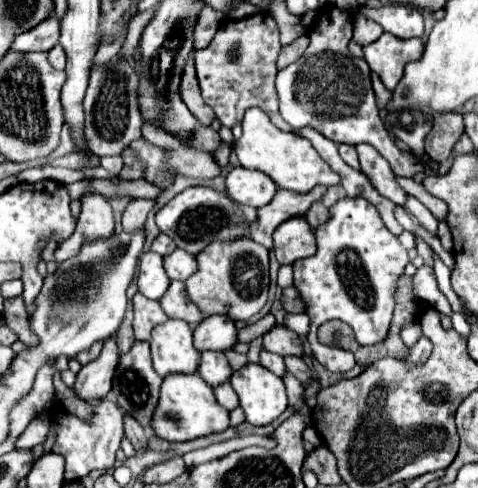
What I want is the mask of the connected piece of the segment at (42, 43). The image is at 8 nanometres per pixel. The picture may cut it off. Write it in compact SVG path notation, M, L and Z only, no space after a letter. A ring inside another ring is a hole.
M50 14L50 18L40 22L40 26L36 26L34 30L20 34L12 44L12 50L18 50L18 52L36 52L36 50L48 52L58 44L58 38L60 38L60 22L58 22L56 14Z

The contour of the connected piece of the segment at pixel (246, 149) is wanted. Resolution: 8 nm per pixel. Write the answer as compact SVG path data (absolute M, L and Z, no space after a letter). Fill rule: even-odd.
M248 108L242 120L242 136L234 144L236 156L244 168L260 170L268 174L278 188L296 190L296 192L308 192L316 184L338 184L340 178L328 164L320 158L320 154L314 150L314 146L292 132L282 132L272 124L272 120L264 114L260 108Z

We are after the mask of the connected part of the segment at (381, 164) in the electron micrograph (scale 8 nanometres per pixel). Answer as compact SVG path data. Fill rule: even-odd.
M358 144L356 146L358 156L360 156L360 168L362 174L368 176L372 186L398 206L404 206L406 202L406 192L396 184L396 176L392 174L388 162L368 144Z

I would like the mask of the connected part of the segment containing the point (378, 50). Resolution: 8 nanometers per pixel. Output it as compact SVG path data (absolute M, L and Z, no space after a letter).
M384 32L376 42L364 46L364 58L372 72L380 76L388 90L394 90L398 80L404 74L404 66L412 60L418 60L422 54L422 40L410 38L400 40L388 32Z

